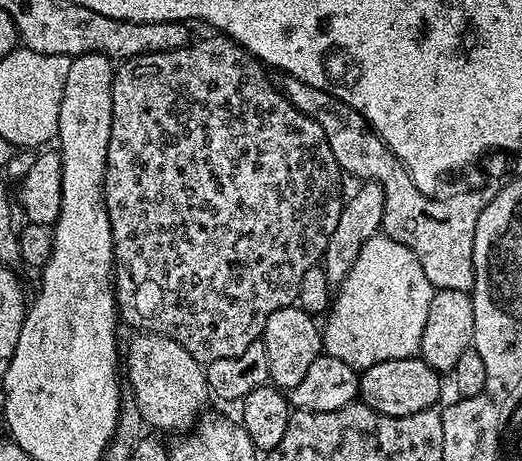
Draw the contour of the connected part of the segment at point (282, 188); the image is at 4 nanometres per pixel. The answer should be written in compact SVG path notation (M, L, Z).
M210 35L203 41L195 40L186 45L183 49L173 49L167 53L145 53L139 57L125 58L114 70L114 82L112 83L112 135L108 139L108 155L106 156L106 182L104 187L104 199L106 200L106 210L108 219L112 227L112 239L114 240L114 300L123 322L135 325L138 331L149 331L158 333L161 337L172 339L184 347L197 361L209 363L216 359L232 359L240 355L240 351L245 351L253 341L261 338L268 315L272 311L280 311L284 307L295 304L298 300L300 291L300 279L304 279L304 271L308 271L313 265L321 262L324 251L328 247L328 235L332 235L336 223L340 219L340 211L344 204L344 192L342 193L341 181L344 180L343 174L336 163L336 155L332 155L332 147L328 147L328 139L324 131L320 131L320 123L316 123L308 115L304 115L277 89L273 80L266 78L268 74L267 66L263 65L257 57L246 52L241 45L231 41L225 35Z

